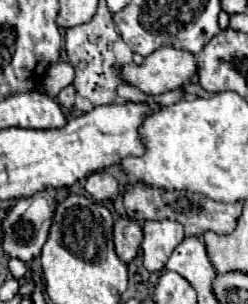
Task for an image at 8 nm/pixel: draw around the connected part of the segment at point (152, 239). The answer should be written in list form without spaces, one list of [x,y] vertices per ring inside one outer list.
[[[146,221],[142,241],[142,263],[148,271],[162,271],[170,253],[184,239],[178,221]]]

